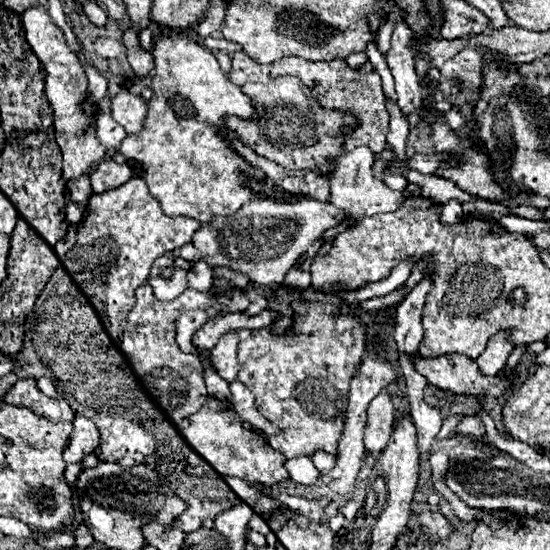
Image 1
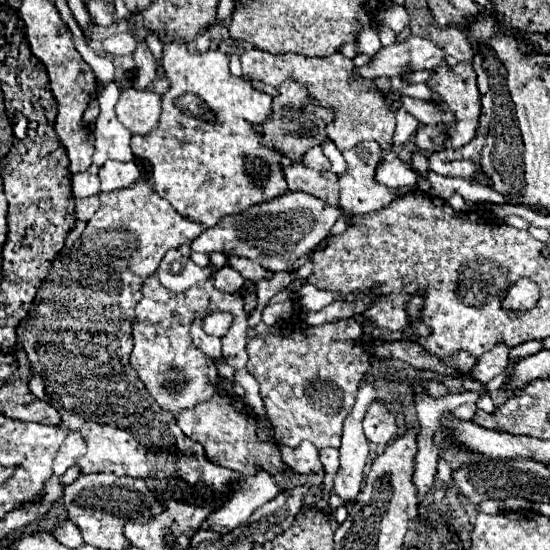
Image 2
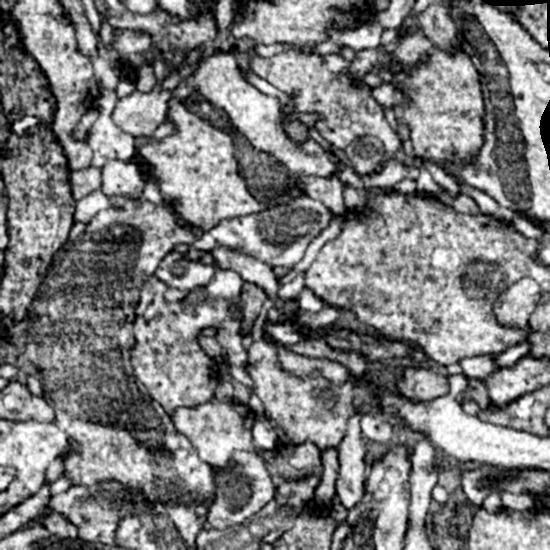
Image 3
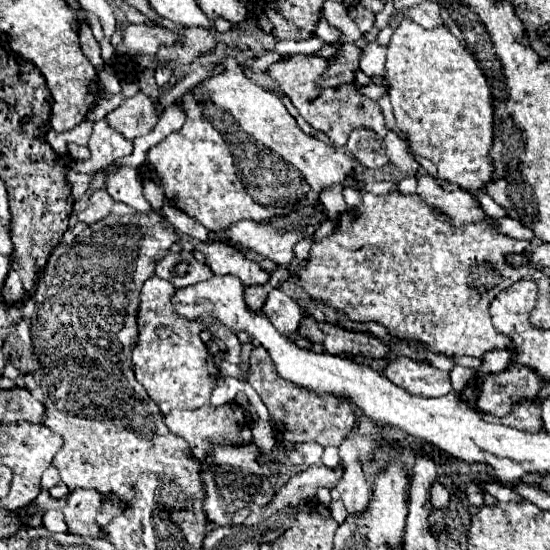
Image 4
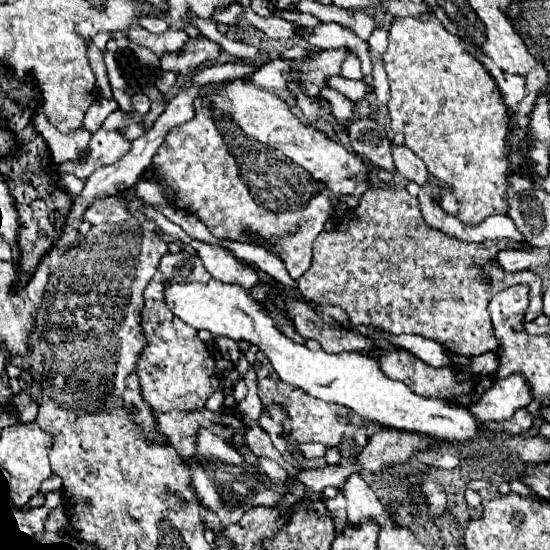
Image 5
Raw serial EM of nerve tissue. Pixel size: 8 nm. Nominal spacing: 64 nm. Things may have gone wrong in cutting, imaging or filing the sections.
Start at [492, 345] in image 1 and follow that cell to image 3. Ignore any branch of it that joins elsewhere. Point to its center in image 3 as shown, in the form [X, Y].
[477, 368]

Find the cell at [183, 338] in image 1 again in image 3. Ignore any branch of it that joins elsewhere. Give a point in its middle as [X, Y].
[211, 346]

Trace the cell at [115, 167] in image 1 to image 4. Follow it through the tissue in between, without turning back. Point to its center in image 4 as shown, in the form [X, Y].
[123, 184]

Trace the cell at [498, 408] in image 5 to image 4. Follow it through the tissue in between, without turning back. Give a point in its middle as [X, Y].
[499, 393]

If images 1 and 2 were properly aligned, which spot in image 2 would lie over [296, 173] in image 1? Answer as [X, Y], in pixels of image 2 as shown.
[301, 169]

